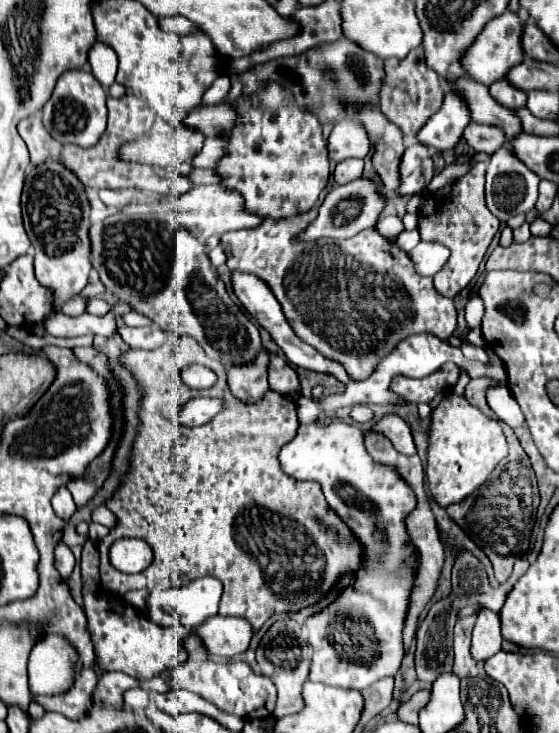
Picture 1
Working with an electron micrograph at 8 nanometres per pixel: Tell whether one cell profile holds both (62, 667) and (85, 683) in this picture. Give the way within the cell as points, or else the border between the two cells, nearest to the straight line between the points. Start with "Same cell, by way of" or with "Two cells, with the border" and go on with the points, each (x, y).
Two cells, with the border (30, 694), (56, 695), (64, 693), (71, 688), (74, 678), (76, 678), (82, 668)

